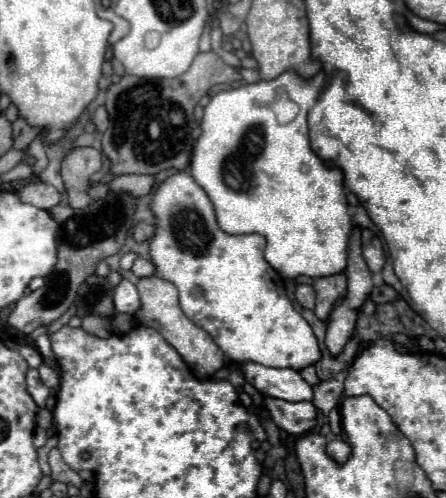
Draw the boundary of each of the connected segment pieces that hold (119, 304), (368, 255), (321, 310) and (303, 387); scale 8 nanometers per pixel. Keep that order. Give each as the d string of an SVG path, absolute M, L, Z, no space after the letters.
M122 278L122 282L114 288L114 306L116 312L124 312L124 314L134 314L140 308L138 290L130 280Z
M362 230L362 252L368 262L368 268L372 272L380 272L384 266L384 248L380 238L370 230Z
M334 274L326 278L318 278L314 280L314 290L316 290L314 314L320 320L328 320L334 304L346 296L346 276Z
M254 362L242 364L242 370L246 374L246 380L254 384L264 398L280 398L286 402L302 402L314 398L312 386L296 370L290 368L270 370L268 366Z

